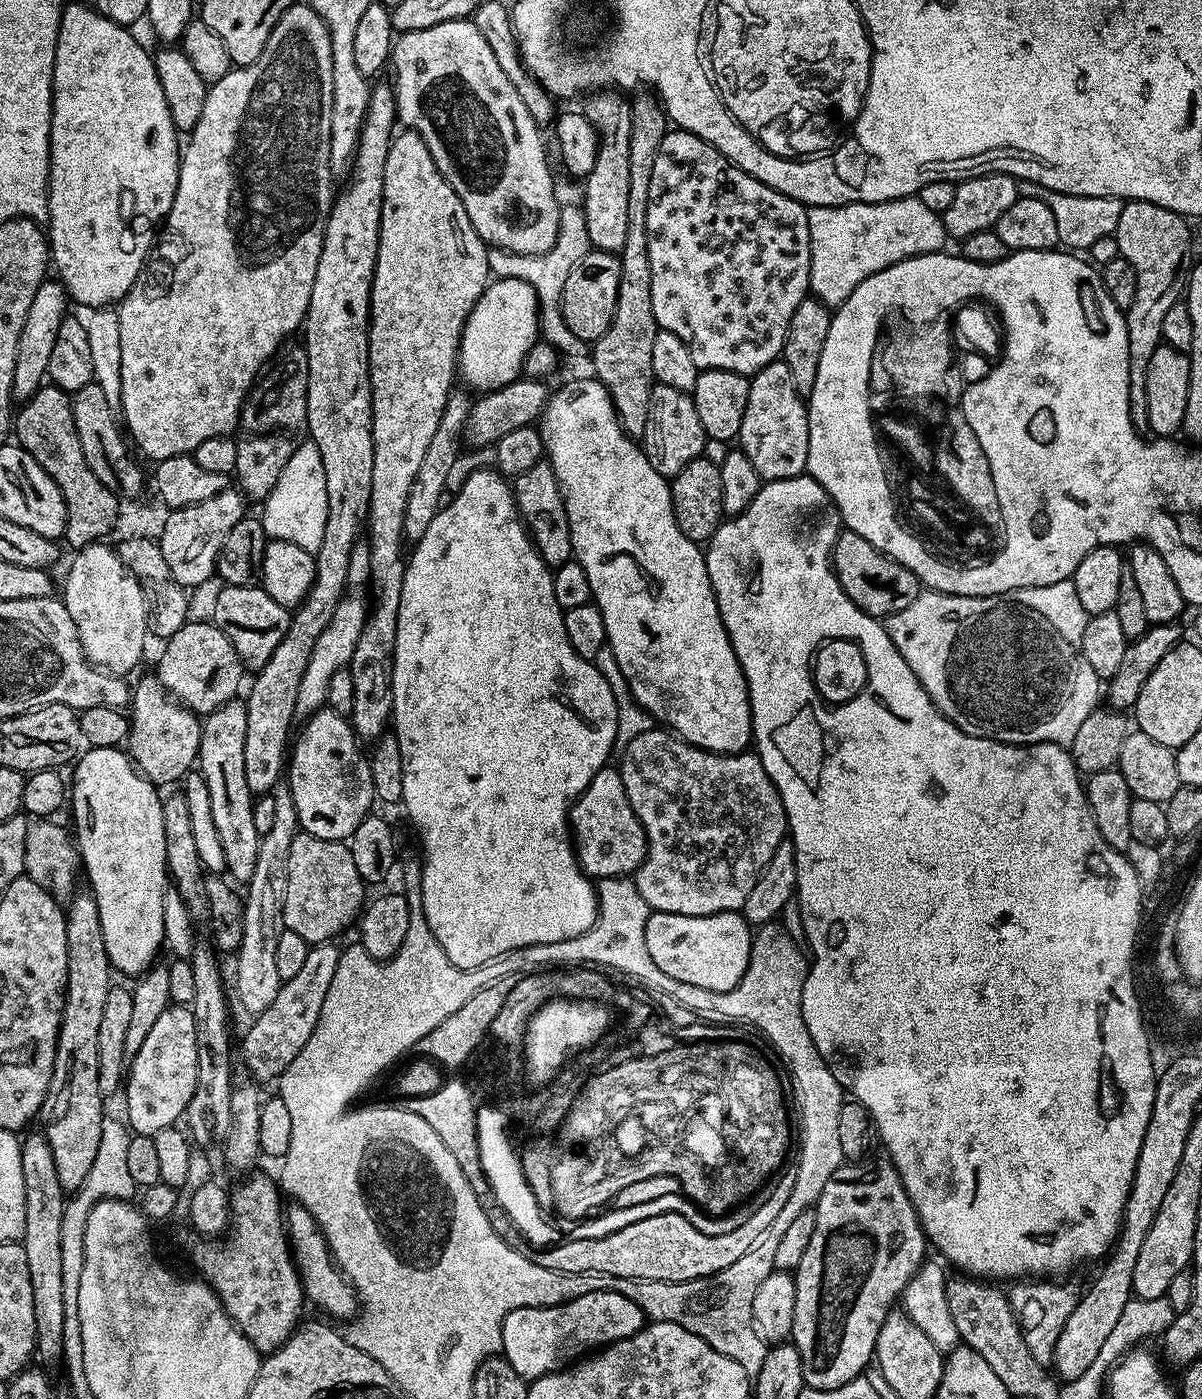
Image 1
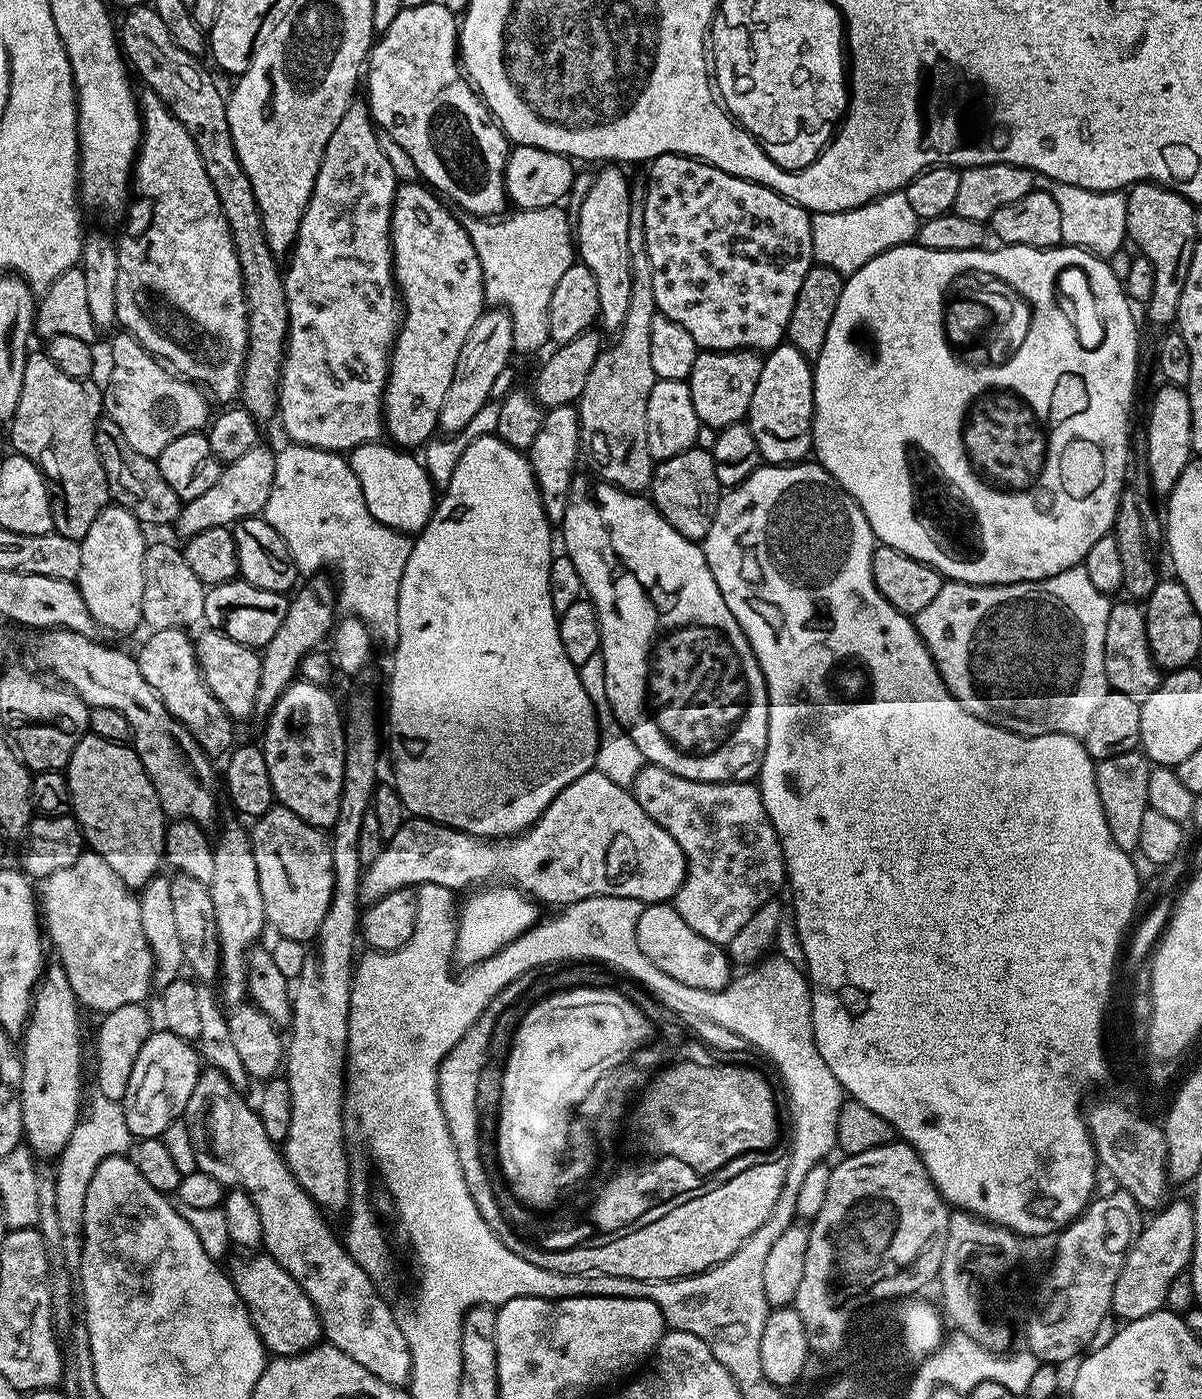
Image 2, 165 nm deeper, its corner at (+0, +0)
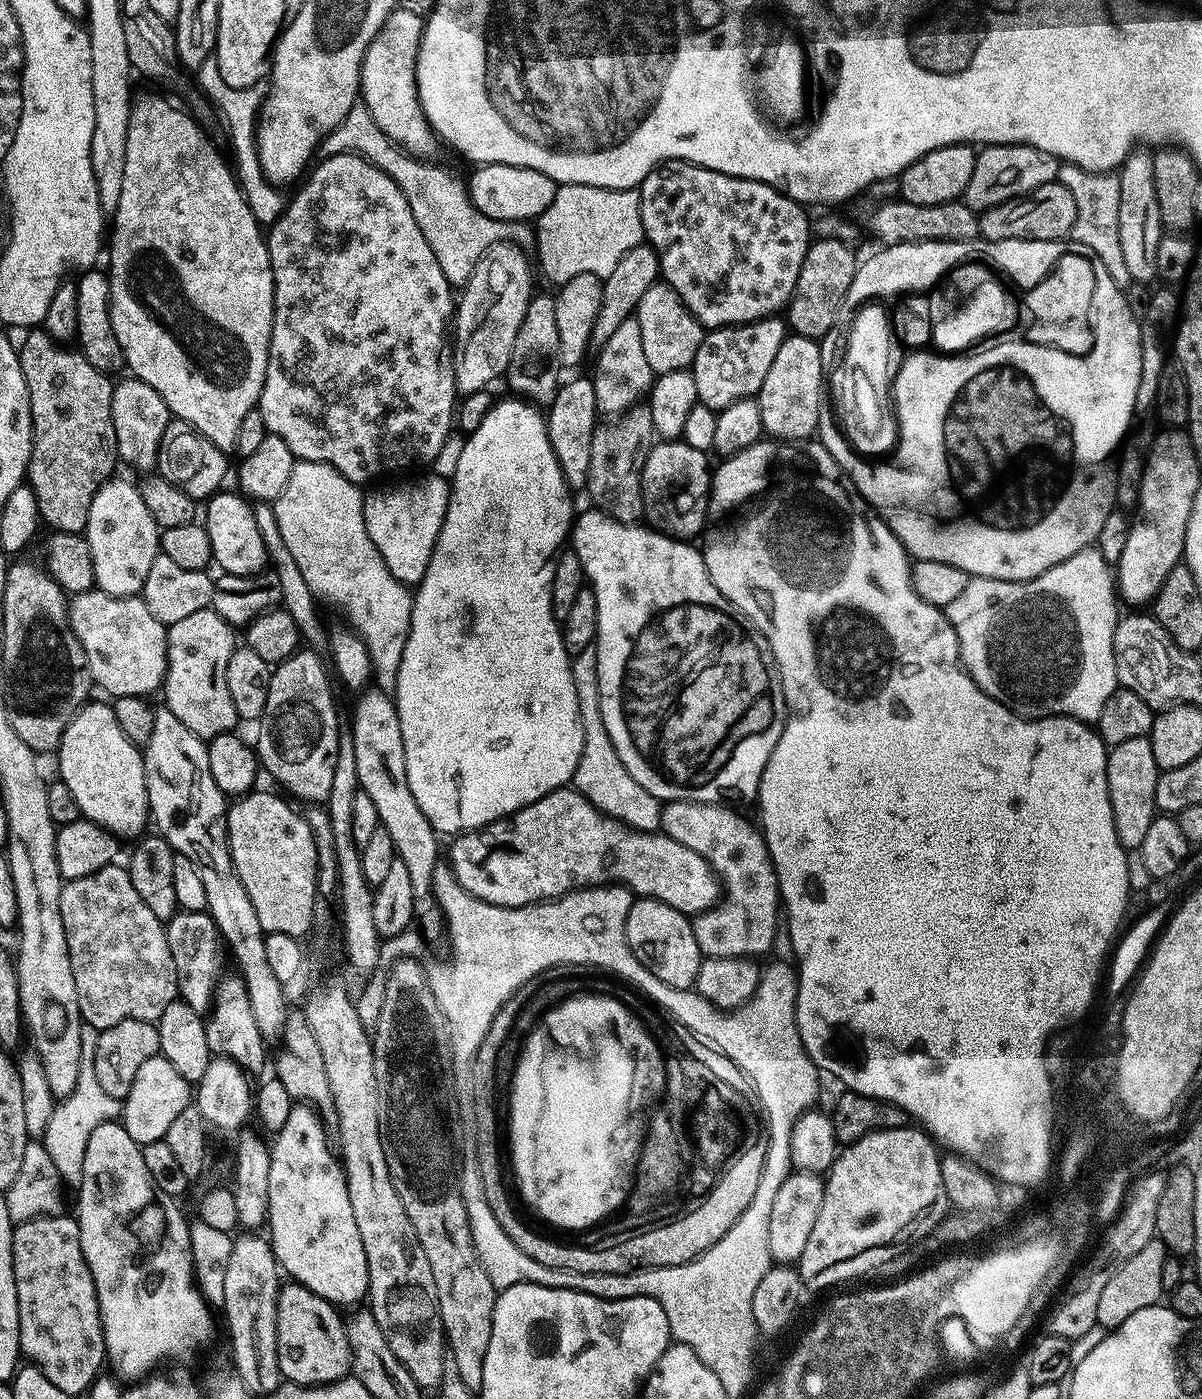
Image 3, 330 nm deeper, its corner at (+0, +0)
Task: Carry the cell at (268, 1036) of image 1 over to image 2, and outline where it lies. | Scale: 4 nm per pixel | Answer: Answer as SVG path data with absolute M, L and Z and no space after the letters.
M595 770L582 774L582 778L570 782L570 786L566 786L566 790L562 790L556 795L554 802L550 802L550 806L537 818L536 823L531 828L525 828L523 832L514 836L485 838L474 836L471 832L461 832L459 828L449 828L446 824L438 824L436 821L427 818L408 819L401 823L400 828L393 836L387 837L386 843L369 863L373 864L369 868L367 865L366 871L361 875L360 900L365 905L372 904L378 898L382 898L398 888L407 888L409 886L437 884L438 886L459 890L459 888L468 888L471 884L484 884L487 880L513 880L520 887L517 889L521 893L527 894L533 901L541 902L540 900L545 900L548 904L560 904L556 906L577 904L580 900L585 900L591 896L621 896L622 898L639 900L641 905L651 906L671 901L675 897L677 890L682 886L684 875L688 873L682 850L678 846L678 842L674 842L672 835L661 824L649 818L646 810L642 810L642 806L638 806L638 802L632 797L631 791L625 785L610 782L610 778L606 778L606 774Z

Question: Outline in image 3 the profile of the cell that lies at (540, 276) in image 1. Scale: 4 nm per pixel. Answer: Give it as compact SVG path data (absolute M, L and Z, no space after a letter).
M357 102L346 114L346 118L327 133L323 145L324 156L333 156L339 152L351 150L366 157L374 166L378 166L406 194L406 202L410 202L410 210L414 214L414 222L418 222L418 230L430 242L430 250L438 258L438 266L442 266L442 274L446 274L453 289L460 290L471 277L475 264L484 254L484 249L497 241L512 241L528 250L534 244L534 232L527 223L514 220L495 220L482 210L472 205L463 179L459 180L448 168L440 164L432 164L431 159L411 156L400 145L394 143L386 133L374 122L370 110L364 103Z

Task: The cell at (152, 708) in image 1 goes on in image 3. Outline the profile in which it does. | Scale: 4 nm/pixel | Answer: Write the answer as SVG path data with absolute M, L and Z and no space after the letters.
M209 606L202 610L194 610L194 614L190 614L186 618L181 618L179 622L167 625L168 629L168 670L164 675L164 682L162 685L162 693L164 692L163 703L174 714L174 718L178 718L178 722L182 722L182 726L189 728L194 734L198 734L200 739L207 742L216 736L222 735L223 732L231 732L238 724L238 717L236 714L236 707L234 706L234 698L230 698L230 682L227 681L227 670L230 666L230 658L234 654L234 650L238 647L238 640L236 640L237 629L233 625L228 624L226 618L217 614L215 608Z

